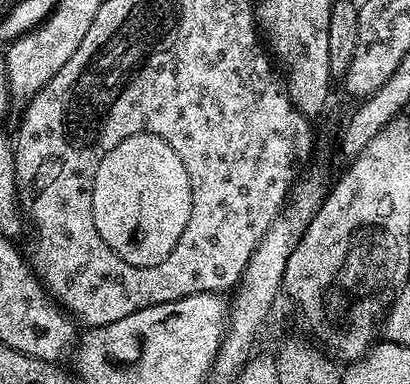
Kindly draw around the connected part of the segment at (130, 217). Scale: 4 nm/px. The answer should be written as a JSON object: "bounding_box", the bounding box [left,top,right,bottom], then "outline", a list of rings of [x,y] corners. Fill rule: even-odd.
{"bounding_box":[91,132,192,268],"outline":[[[138,132],[126,136],[113,150],[105,154],[94,174],[91,201],[98,234],[118,253],[120,261],[138,268],[152,268],[167,260],[184,233],[189,215],[192,214],[192,187],[189,186],[185,164],[173,152],[173,148],[156,135]]]}

